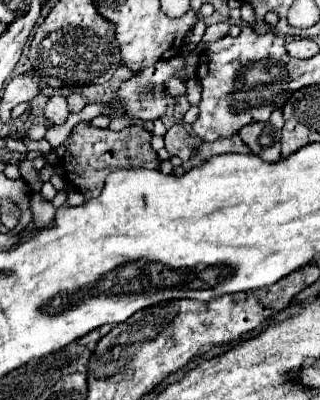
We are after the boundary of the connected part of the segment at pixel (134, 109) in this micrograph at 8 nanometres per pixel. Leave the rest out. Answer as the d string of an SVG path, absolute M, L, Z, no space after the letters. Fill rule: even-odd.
M191 51L187 55L179 55L179 57L171 57L167 61L157 61L155 65L149 65L147 69L135 73L131 79L123 81L121 87L115 93L115 103L119 105L119 109L123 113L127 113L133 119L141 119L141 121L155 121L159 117L163 117L165 109L167 109L167 87L165 81L177 77L177 79L187 79L189 73L197 71L197 53Z

